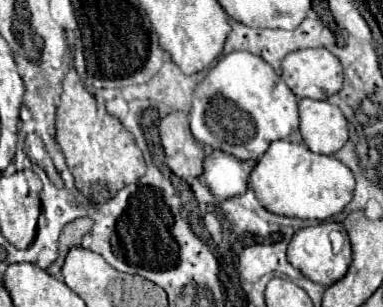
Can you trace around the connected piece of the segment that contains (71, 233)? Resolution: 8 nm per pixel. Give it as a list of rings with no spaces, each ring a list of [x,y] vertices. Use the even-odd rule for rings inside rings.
[[[91,217],[75,219],[73,223],[69,223],[69,225],[65,225],[65,227],[63,227],[61,237],[59,237],[59,257],[57,257],[57,261],[47,269],[47,273],[51,273],[53,277],[55,277],[55,275],[59,275],[59,271],[61,271],[61,265],[63,265],[63,261],[65,261],[67,251],[69,251],[71,247],[79,247],[79,243],[81,243],[83,235],[85,235],[85,233],[89,233],[89,231],[91,231],[91,227],[93,227]]]

